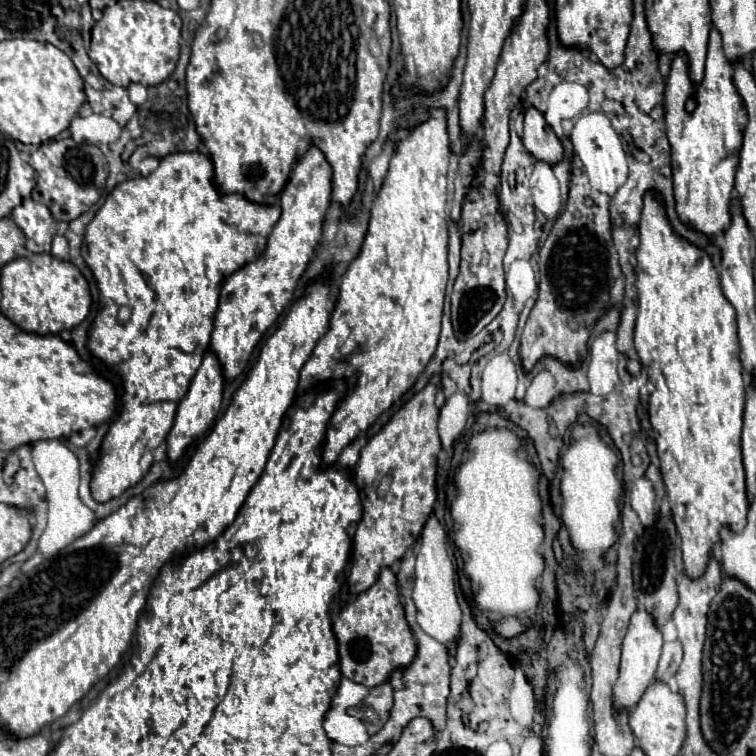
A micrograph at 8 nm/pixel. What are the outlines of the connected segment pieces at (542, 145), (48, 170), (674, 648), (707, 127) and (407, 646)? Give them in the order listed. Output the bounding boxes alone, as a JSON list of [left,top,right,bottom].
[[522,107,564,165],[30,139,108,221],[656,641,682,681],[666,29,746,241],[334,567,416,687]]

